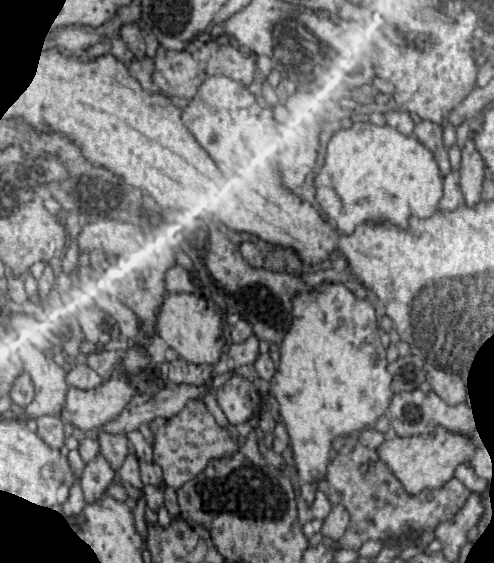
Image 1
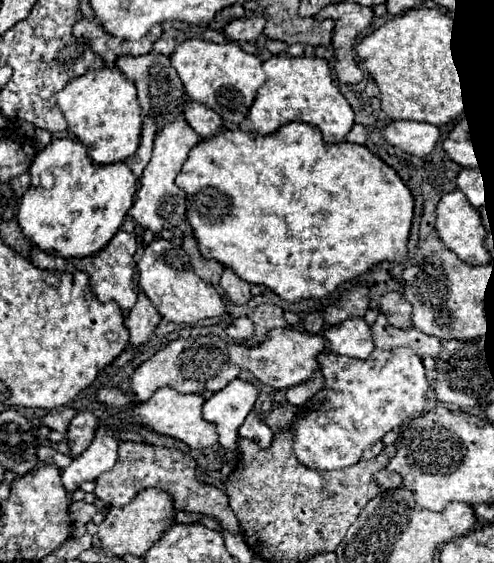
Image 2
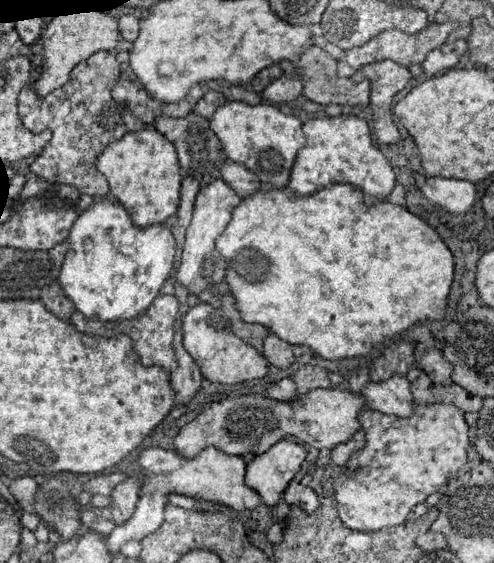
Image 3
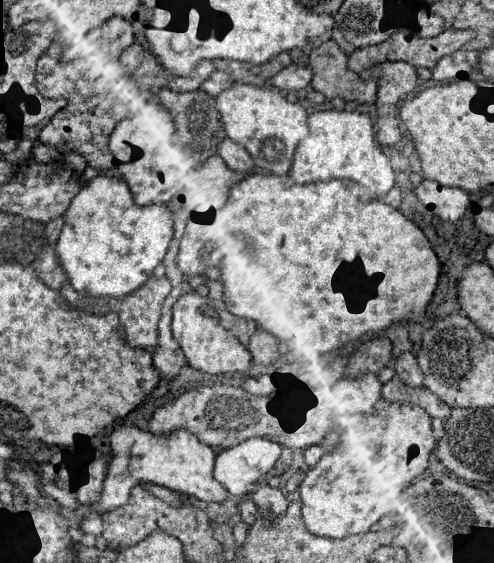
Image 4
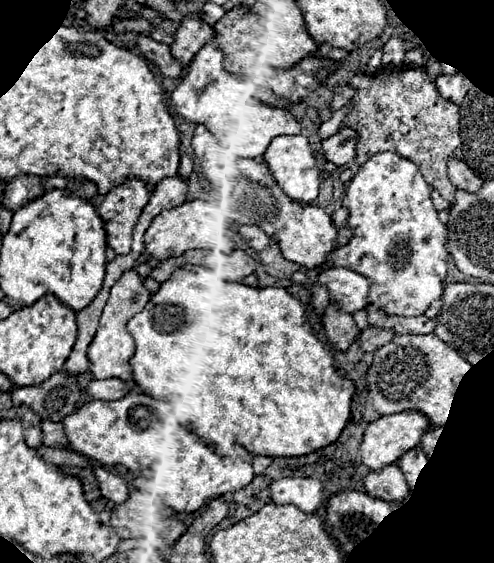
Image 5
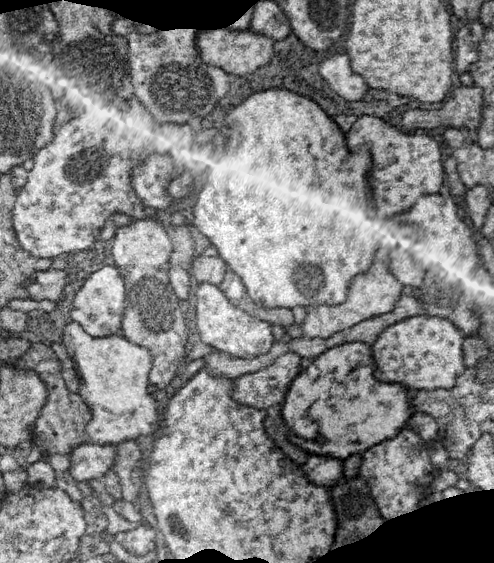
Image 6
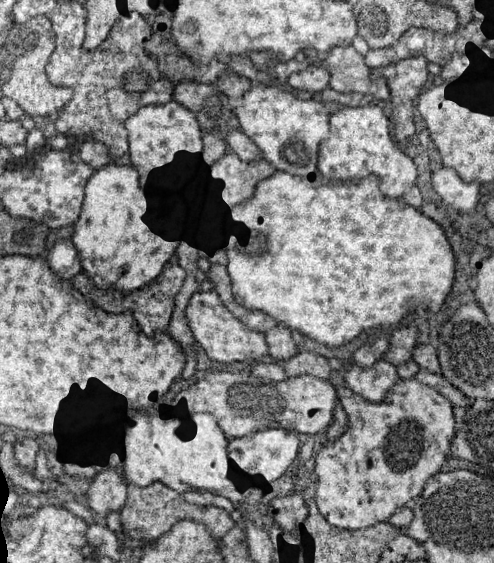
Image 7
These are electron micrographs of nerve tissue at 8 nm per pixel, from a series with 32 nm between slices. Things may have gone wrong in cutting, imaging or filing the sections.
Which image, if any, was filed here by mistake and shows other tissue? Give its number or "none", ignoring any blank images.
1

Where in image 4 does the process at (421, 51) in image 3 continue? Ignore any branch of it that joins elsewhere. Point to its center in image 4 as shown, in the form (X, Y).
(420, 52)

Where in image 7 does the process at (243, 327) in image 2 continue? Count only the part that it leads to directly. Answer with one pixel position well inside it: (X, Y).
(271, 372)

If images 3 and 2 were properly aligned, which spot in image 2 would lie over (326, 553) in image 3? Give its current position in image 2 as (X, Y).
(279, 492)

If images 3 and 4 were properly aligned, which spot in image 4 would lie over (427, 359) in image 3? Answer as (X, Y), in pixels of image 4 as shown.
(403, 362)

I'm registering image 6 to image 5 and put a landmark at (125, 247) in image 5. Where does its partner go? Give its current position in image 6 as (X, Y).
(288, 357)

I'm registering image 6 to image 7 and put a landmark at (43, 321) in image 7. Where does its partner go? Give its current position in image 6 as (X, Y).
(267, 500)

